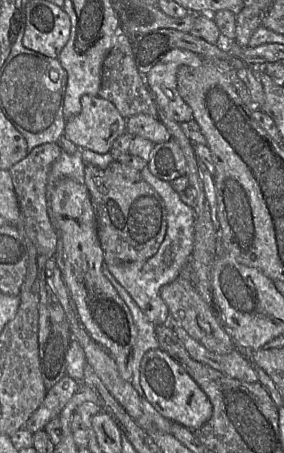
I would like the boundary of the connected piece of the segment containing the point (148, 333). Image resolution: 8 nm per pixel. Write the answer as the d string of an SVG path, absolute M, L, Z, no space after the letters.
M105 262L103 264L103 274L129 308L133 321L137 327L138 337L133 350L132 378L130 382L138 392L140 398L143 398L145 395L140 384L140 365L143 356L147 351L160 348L156 336L156 325L147 319L144 311L138 307L129 293L118 283L114 276L109 272L108 267L105 268Z

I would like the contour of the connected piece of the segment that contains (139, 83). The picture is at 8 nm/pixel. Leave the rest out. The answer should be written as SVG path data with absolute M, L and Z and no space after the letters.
M124 32L116 35L111 50L103 62L101 84L97 96L111 102L125 119L137 114L146 114L158 119L157 105L151 97L145 77L135 66L130 38Z

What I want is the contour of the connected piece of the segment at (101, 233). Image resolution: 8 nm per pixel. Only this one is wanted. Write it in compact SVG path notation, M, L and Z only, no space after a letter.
M113 161L105 169L85 165L85 185L95 212L98 238L103 251L121 262L145 262L154 256L163 243L167 232L167 210L161 196L147 183L141 172Z

